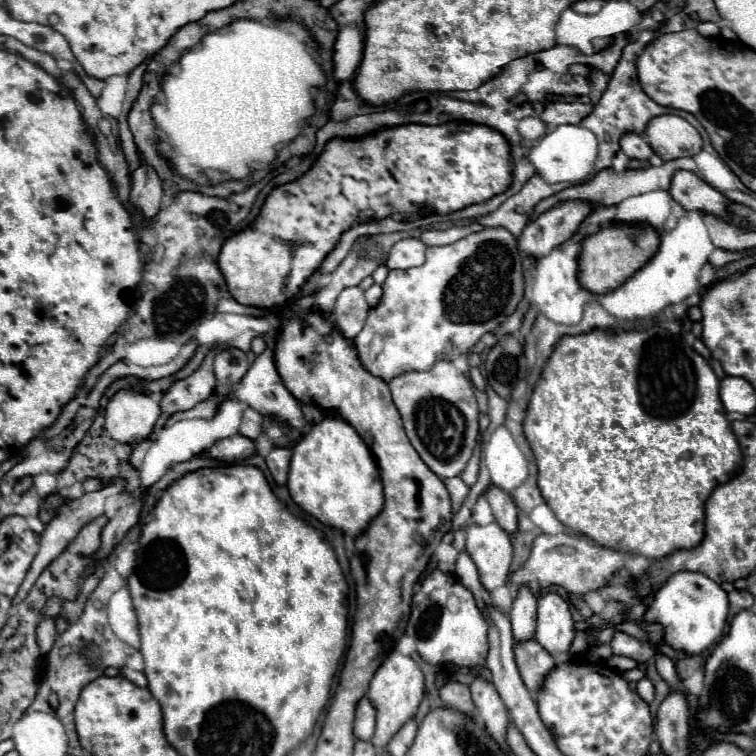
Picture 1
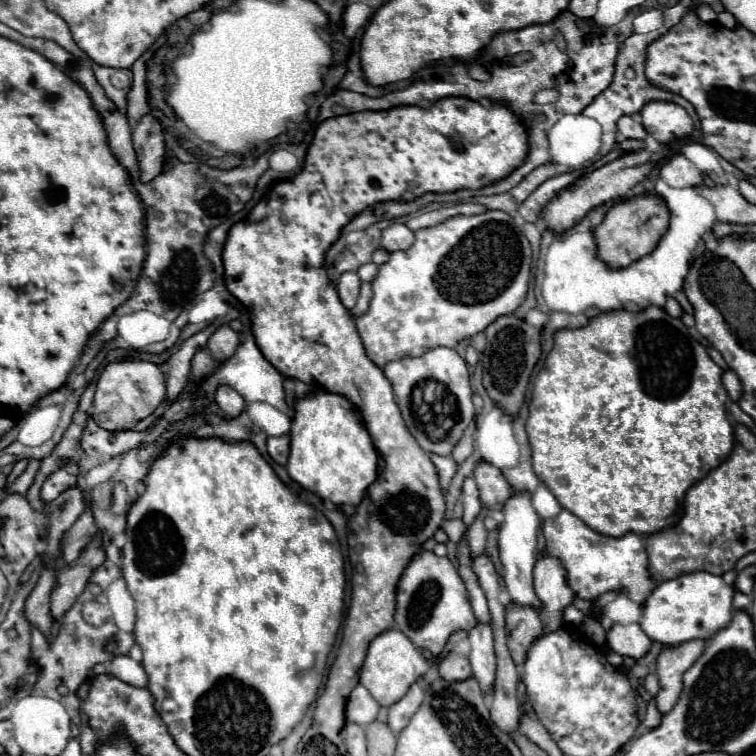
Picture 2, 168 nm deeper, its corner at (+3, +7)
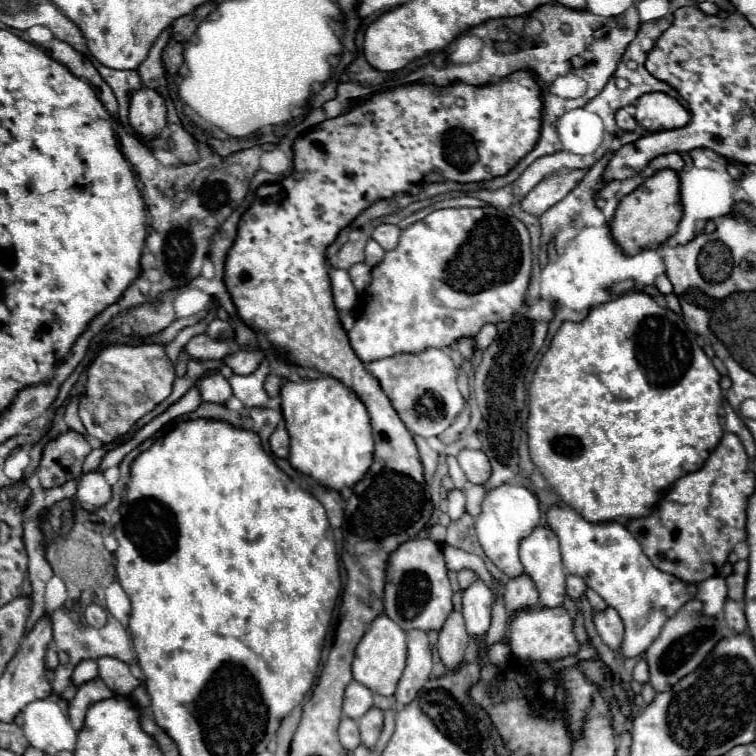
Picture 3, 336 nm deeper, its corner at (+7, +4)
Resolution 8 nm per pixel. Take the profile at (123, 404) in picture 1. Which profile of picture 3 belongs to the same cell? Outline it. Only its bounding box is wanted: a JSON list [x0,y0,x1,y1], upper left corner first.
[79,344,175,444]

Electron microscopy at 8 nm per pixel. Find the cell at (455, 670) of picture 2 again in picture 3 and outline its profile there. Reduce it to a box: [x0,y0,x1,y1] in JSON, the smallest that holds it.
[437,610,469,668]

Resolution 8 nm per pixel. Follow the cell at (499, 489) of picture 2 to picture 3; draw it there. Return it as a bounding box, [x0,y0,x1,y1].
[457,448,491,484]

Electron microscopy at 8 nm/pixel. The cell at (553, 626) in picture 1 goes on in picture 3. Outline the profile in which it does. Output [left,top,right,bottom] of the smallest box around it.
[519,524,565,608]

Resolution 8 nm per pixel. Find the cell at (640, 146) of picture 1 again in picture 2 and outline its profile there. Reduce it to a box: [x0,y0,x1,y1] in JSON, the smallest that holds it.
[617,117,647,139]

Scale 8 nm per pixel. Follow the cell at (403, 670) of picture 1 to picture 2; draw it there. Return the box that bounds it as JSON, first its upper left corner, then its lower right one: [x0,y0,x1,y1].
[361,629,431,707]

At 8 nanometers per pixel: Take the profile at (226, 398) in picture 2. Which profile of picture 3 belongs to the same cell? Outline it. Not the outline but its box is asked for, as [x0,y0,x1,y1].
[195,372,231,404]

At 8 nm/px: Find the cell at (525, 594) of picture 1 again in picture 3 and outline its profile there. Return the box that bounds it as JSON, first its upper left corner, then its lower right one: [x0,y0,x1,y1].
[475,482,541,578]

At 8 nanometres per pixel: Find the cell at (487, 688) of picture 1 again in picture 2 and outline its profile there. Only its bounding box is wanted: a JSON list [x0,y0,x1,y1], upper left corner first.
[469,623,497,697]

